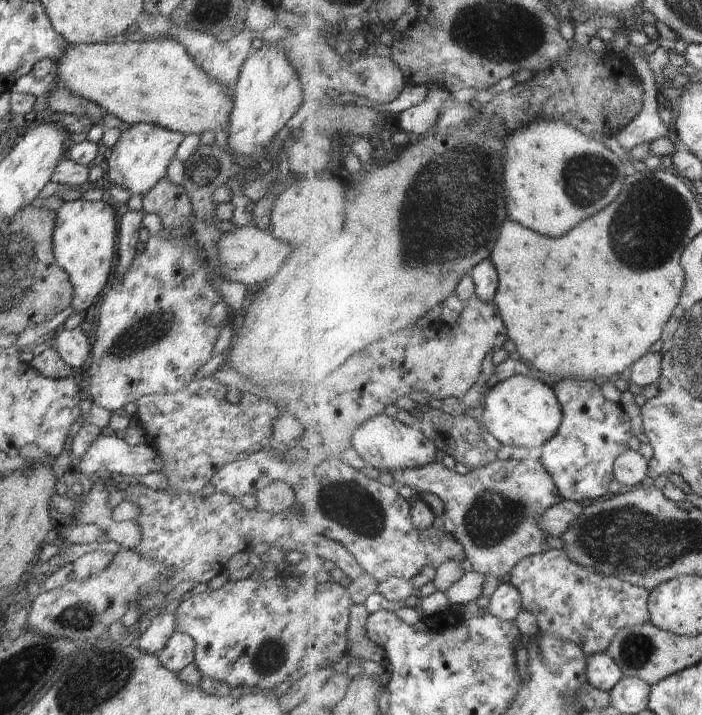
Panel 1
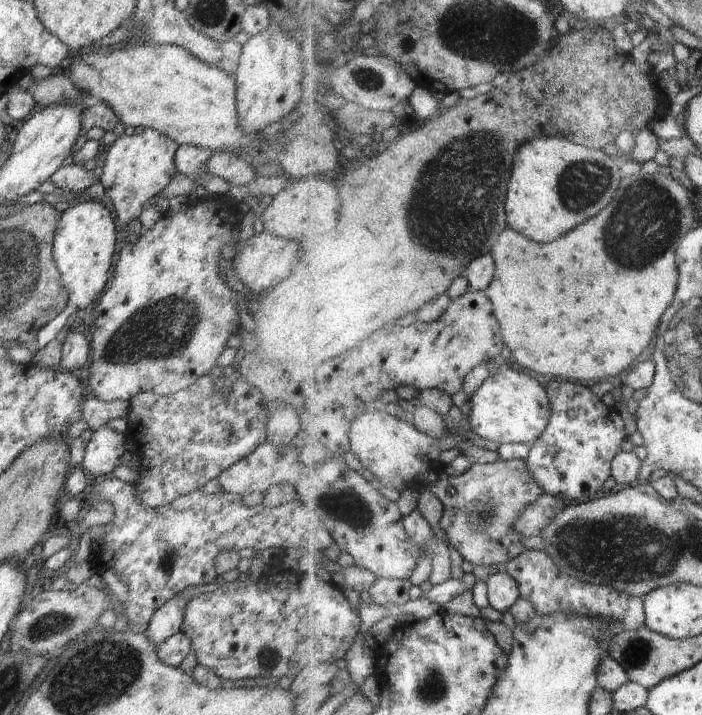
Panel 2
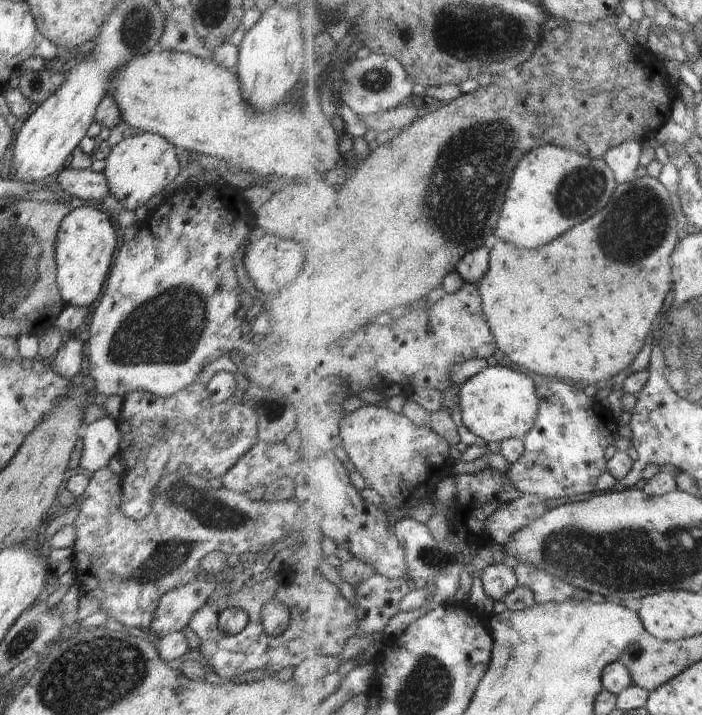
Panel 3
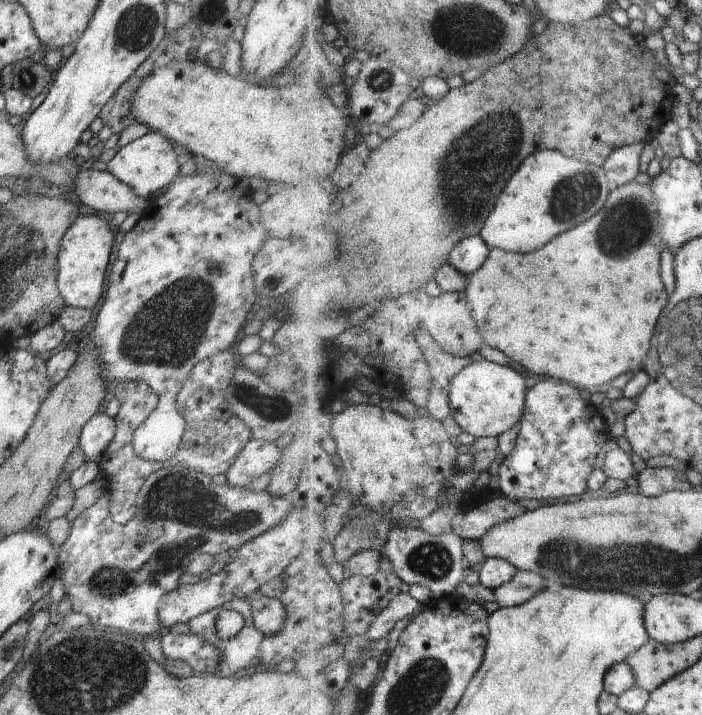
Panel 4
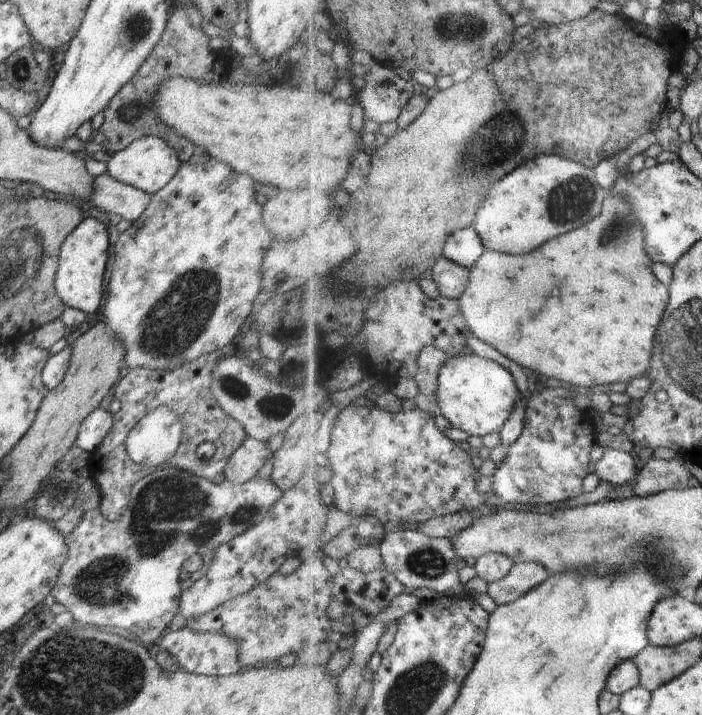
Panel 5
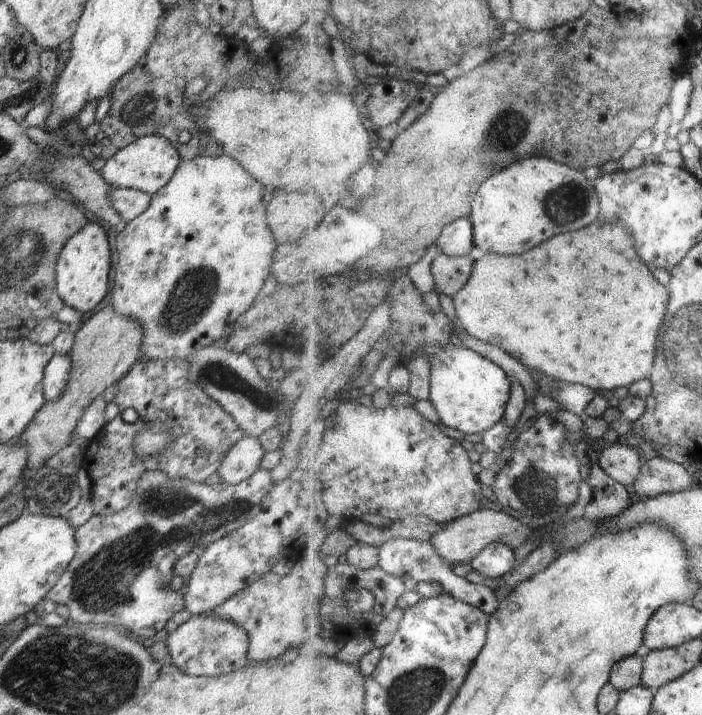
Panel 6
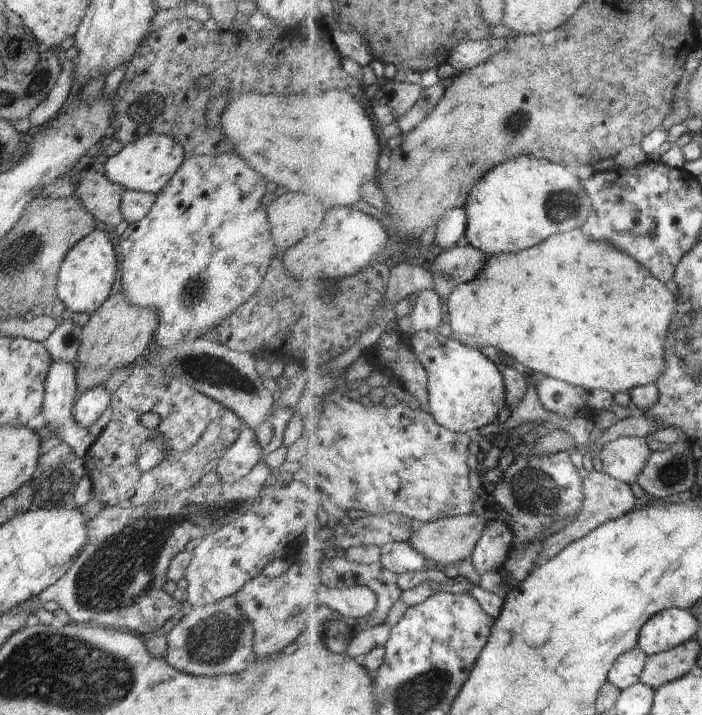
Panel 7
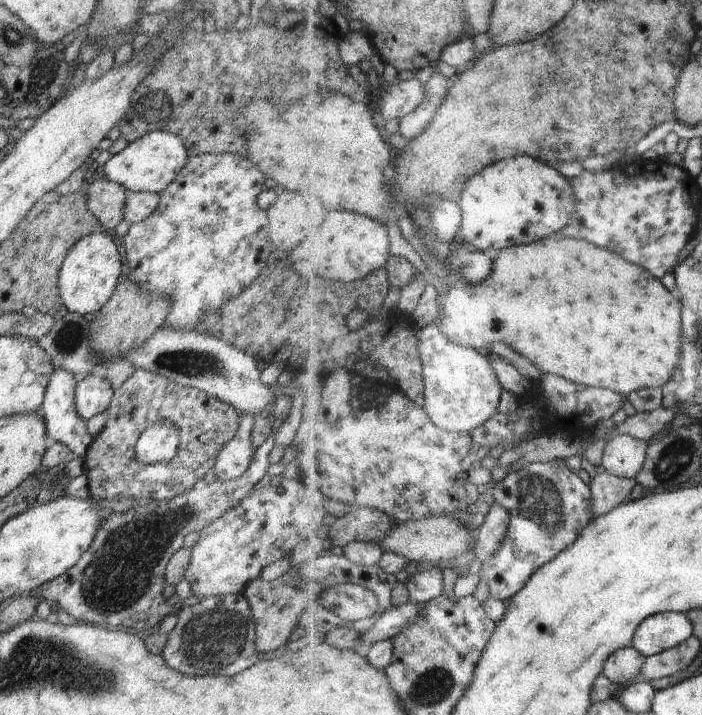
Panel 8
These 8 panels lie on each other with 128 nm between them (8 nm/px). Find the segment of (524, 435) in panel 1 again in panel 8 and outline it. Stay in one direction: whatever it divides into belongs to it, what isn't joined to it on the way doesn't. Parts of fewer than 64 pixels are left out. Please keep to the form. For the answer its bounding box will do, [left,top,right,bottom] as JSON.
[418,323,504,432]

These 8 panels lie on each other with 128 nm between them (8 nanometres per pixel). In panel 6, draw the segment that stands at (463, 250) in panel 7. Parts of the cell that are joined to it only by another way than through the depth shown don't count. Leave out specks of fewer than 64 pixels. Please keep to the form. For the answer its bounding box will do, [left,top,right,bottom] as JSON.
[431,251,476,297]

